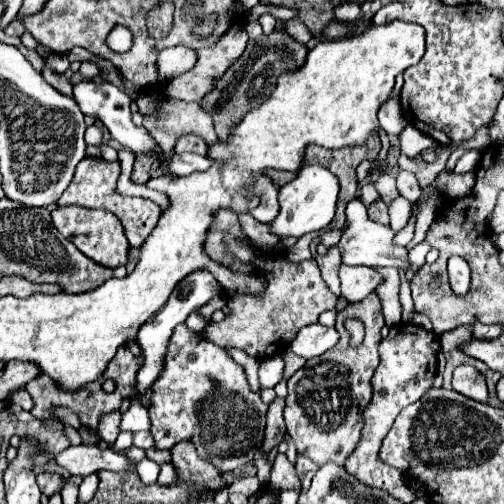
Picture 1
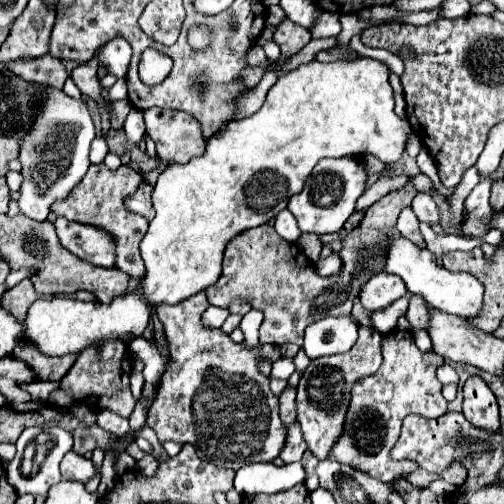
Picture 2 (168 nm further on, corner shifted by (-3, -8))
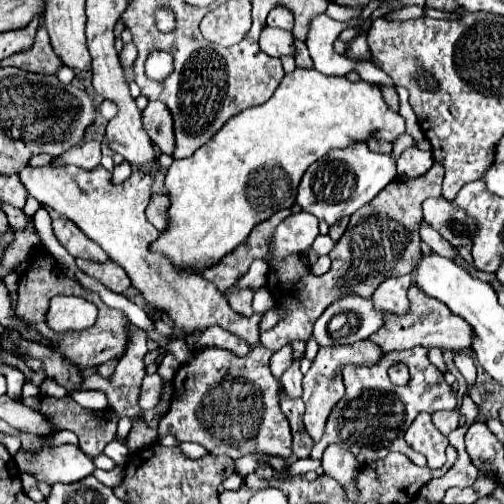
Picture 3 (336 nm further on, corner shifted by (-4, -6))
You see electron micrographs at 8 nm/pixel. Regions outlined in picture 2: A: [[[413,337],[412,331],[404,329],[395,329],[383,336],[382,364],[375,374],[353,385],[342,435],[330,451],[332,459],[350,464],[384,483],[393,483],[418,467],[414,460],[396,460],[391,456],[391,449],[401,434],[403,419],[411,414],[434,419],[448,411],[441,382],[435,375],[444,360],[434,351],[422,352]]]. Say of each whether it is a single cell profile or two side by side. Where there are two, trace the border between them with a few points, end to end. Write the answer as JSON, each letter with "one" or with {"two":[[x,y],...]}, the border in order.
{"A":"one"}

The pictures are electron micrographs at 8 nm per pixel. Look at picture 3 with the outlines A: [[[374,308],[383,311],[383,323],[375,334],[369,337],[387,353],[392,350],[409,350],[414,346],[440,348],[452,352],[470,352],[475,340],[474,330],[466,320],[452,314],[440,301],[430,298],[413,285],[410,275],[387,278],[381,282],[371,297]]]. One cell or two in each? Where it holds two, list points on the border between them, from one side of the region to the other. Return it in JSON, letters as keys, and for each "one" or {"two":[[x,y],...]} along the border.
{"A":{"two":[[412,284],[407,294],[407,310],[400,314],[391,311],[384,314]]}}

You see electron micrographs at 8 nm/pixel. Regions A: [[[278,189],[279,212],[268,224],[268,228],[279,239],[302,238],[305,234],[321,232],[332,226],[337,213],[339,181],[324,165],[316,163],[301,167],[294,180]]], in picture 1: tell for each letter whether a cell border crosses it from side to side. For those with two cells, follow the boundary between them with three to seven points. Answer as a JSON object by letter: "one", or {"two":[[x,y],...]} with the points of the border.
{"A":"one"}

